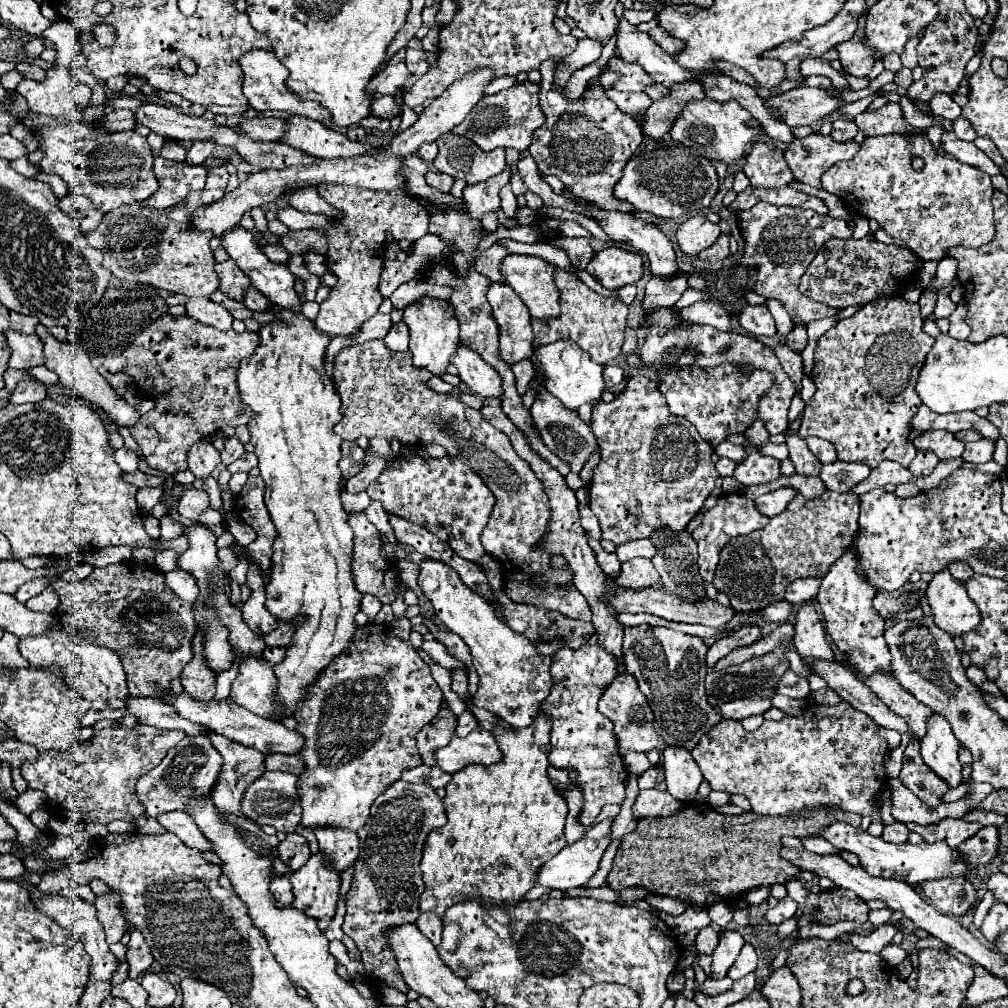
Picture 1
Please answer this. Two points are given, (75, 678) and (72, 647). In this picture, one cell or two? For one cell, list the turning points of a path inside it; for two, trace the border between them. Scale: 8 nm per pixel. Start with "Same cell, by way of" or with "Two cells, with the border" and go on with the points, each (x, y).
Same cell, by way of (82, 679), (88, 663)

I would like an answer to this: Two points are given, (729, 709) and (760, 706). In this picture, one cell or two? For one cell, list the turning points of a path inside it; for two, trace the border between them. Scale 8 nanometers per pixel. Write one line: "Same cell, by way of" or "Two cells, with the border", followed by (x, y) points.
Same cell, by way of (744, 706)

